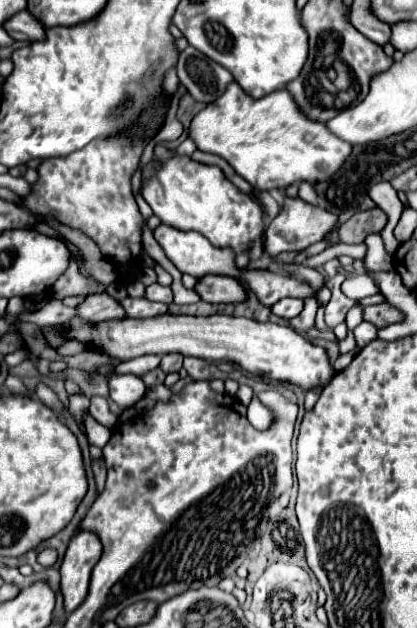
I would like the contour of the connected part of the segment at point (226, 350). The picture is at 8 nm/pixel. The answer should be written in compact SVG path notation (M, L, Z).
M159 315L149 319L127 317L121 321L107 321L95 325L83 325L79 319L73 319L65 327L69 329L67 339L75 337L79 341L93 343L103 353L119 361L129 361L147 353L153 355L181 353L181 355L209 359L209 361L229 359L261 379L293 383L299 385L305 393L313 389L325 389L335 375L327 351L319 345L313 345L309 339L305 339L305 335L293 331L291 327L283 327L275 323L259 323L245 317Z

